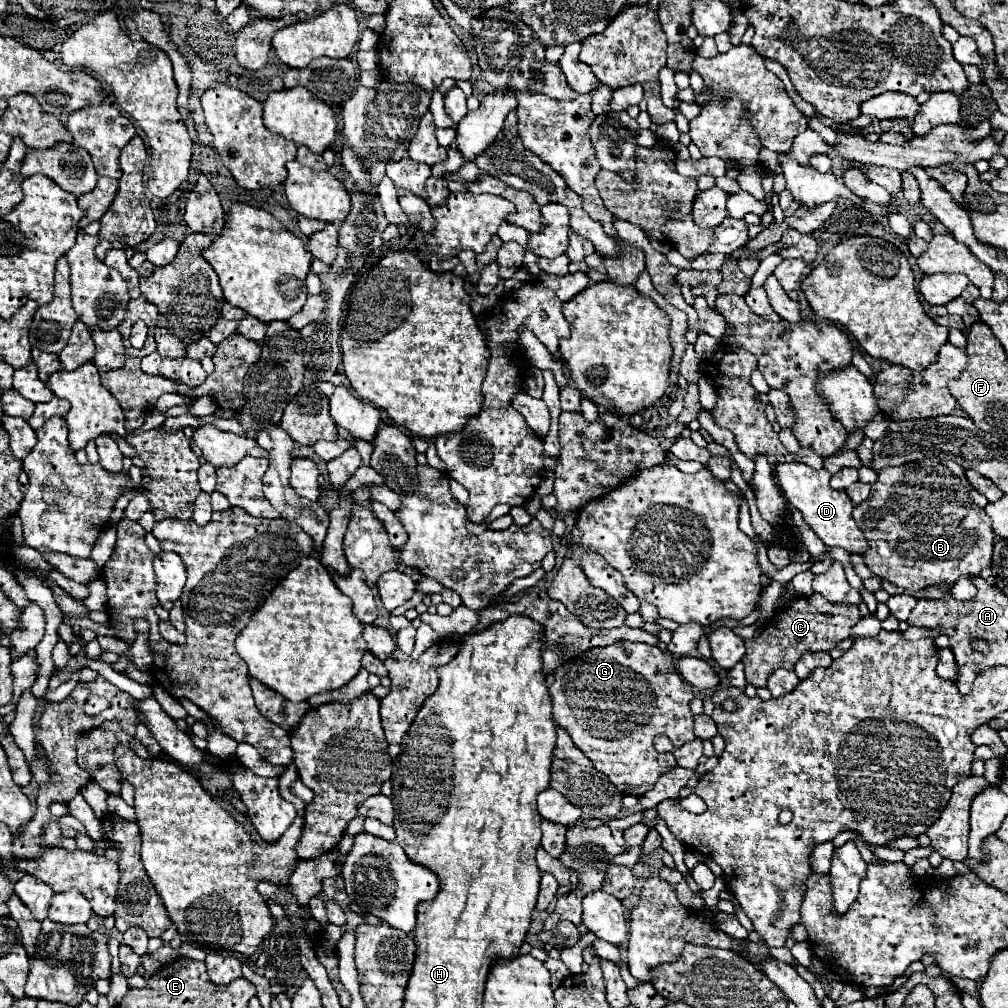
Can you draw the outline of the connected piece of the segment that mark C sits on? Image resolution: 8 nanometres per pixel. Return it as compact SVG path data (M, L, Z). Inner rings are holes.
M821 595L813 597L797 597L791 607L781 609L775 613L775 617L763 627L763 631L745 641L745 655L743 655L743 665L745 665L745 677L747 683L755 687L765 687L767 679L773 671L777 669L793 669L795 663L803 653L809 651L831 651L837 643L847 639L851 635L851 627L861 619L859 609L853 605L853 611L847 611L847 605L835 605L831 603L827 607L827 601ZM819 611L831 611L819 613Z

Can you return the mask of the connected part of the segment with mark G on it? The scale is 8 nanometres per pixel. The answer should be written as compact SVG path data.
M619 641L609 647L591 649L563 663L555 671L555 679L549 687L553 721L571 735L575 747L579 747L593 761L595 769L605 773L623 795L641 797L643 793L653 789L653 785L665 771L677 765L673 753L655 751L653 739L657 735L667 735L675 749L695 739L693 713L689 709L693 691L691 685L681 679L681 675L671 675L673 671L673 655L669 651L661 651L657 645L631 641Z

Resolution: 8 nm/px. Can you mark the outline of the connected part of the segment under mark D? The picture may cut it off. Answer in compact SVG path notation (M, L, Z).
M797 461L777 463L773 467L773 479L775 483L779 483L779 489L785 495L787 503L803 513L805 523L815 531L815 535L827 547L843 547L845 551L851 551L851 553L863 553L869 549L863 537L863 531L859 531L859 527L851 517L851 511L853 511L851 499L847 497L845 491L831 489L829 485L831 473L827 469L811 469L809 465L797 463Z

